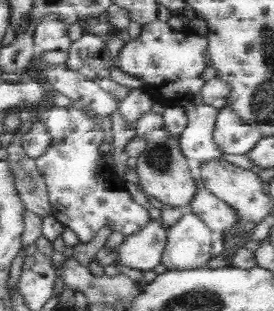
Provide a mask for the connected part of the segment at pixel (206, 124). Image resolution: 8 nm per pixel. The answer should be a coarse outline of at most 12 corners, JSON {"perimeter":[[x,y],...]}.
{"perimeter":[[157,19],[126,42],[114,68],[182,103],[189,160],[225,155],[220,109],[202,97],[209,39]]}

